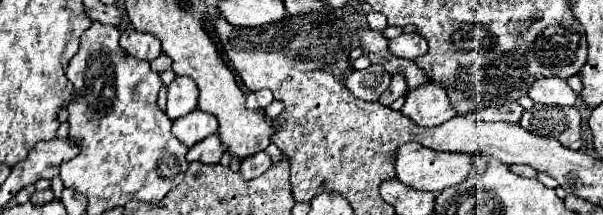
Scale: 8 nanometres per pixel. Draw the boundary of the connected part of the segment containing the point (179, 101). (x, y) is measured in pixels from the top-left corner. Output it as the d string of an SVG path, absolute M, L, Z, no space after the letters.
M176 77L168 85L166 115L170 119L180 119L198 107L198 87L190 77Z

